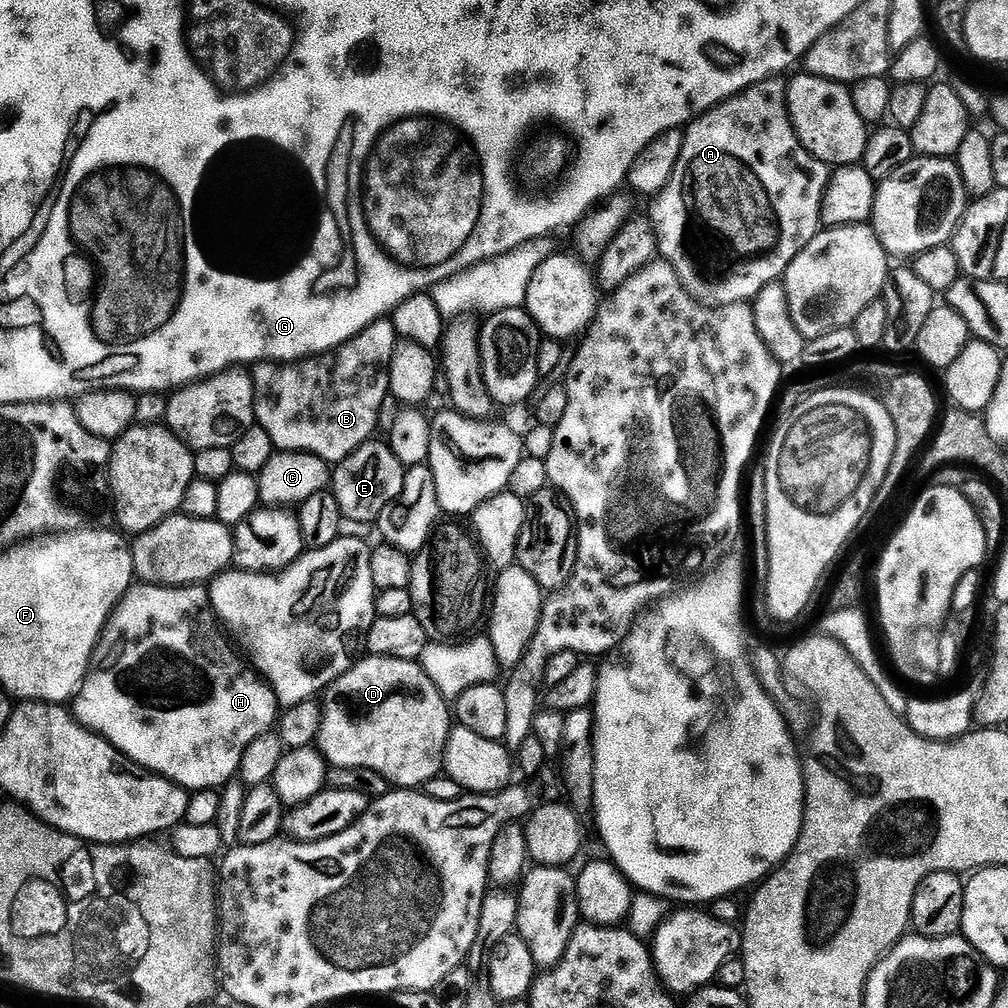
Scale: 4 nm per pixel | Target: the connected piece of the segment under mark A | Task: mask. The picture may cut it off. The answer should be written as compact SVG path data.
M773 78L763 84L747 88L739 96L724 102L722 107L698 116L687 125L681 156L674 166L672 177L659 195L655 197L650 219L656 231L656 247L665 260L674 260L673 270L683 282L684 288L697 304L707 305L715 297L712 288L698 282L698 276L682 258L678 250L676 230L686 226L686 208L684 202L690 202L686 194L688 178L702 176L704 192L716 192L716 202L726 204L724 210L716 212L770 212L774 206L780 212L784 226L784 244L786 252L780 250L749 271L748 278L738 278L735 283L723 283L718 295L721 305L733 301L740 306L740 297L748 299L748 293L758 295L770 284L770 278L779 281L787 272L790 262L822 231L824 215L824 193L828 190L830 179L829 165L813 156L792 125L788 113L788 97L785 85Z

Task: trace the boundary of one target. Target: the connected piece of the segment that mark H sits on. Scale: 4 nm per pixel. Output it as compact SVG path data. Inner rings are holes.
M140 582L129 588L126 595L124 595L122 601L123 612L125 616L125 628L124 633L120 636L120 640L124 644L129 644L125 646L124 653L116 660L116 668L120 671L120 676L89 675L80 690L80 695L75 697L74 700L74 705L76 704L76 708L74 707L76 719L84 727L92 732L97 732L99 736L111 742L119 752L126 754L135 764L149 768L152 772L160 773L167 780L173 780L175 784L180 785L185 790L223 789L223 784L231 776L235 777L239 773L242 754L246 754L246 750L250 744L259 738L259 736L269 735L277 727L278 711L276 712L276 708L278 709L278 701L276 692L268 684L267 680L246 667L245 657L234 647L233 641L226 635L225 629L216 615L216 611L212 608L210 592L207 587L166 588L159 584ZM100 696L104 696L105 704L100 704Z

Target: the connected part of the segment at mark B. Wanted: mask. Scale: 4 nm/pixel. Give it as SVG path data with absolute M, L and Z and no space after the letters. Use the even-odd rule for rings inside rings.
M381 318L373 322L366 330L362 330L352 340L346 341L335 349L331 354L325 355L319 361L316 372L311 368L308 362L288 362L283 366L264 366L259 369L260 380L258 376L258 391L256 393L256 424L262 430L266 430L266 434L270 434L270 442L274 442L274 446L282 452L305 452L311 456L322 458L330 466L341 464L346 458L350 458L350 454L354 454L354 450L358 450L363 444L368 443L377 435L376 428L381 423L380 411L383 404L390 398L390 389L392 386L392 378L394 369L392 359L398 347L398 335L393 321L388 318Z

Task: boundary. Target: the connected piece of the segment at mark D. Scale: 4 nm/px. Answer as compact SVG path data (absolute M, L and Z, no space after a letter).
M365 655L364 660L357 659L346 674L342 674L332 683L322 696L322 707L320 713L322 720L320 722L320 735L318 737L318 751L321 756L333 768L361 768L362 770L374 770L383 780L388 781L389 785L397 789L411 788L419 789L431 779L441 775L444 765L445 752L447 750L448 736L454 727L454 716L448 713L449 701L434 686L434 682L424 672L423 667L414 660L399 660L398 658L386 658L385 656Z

